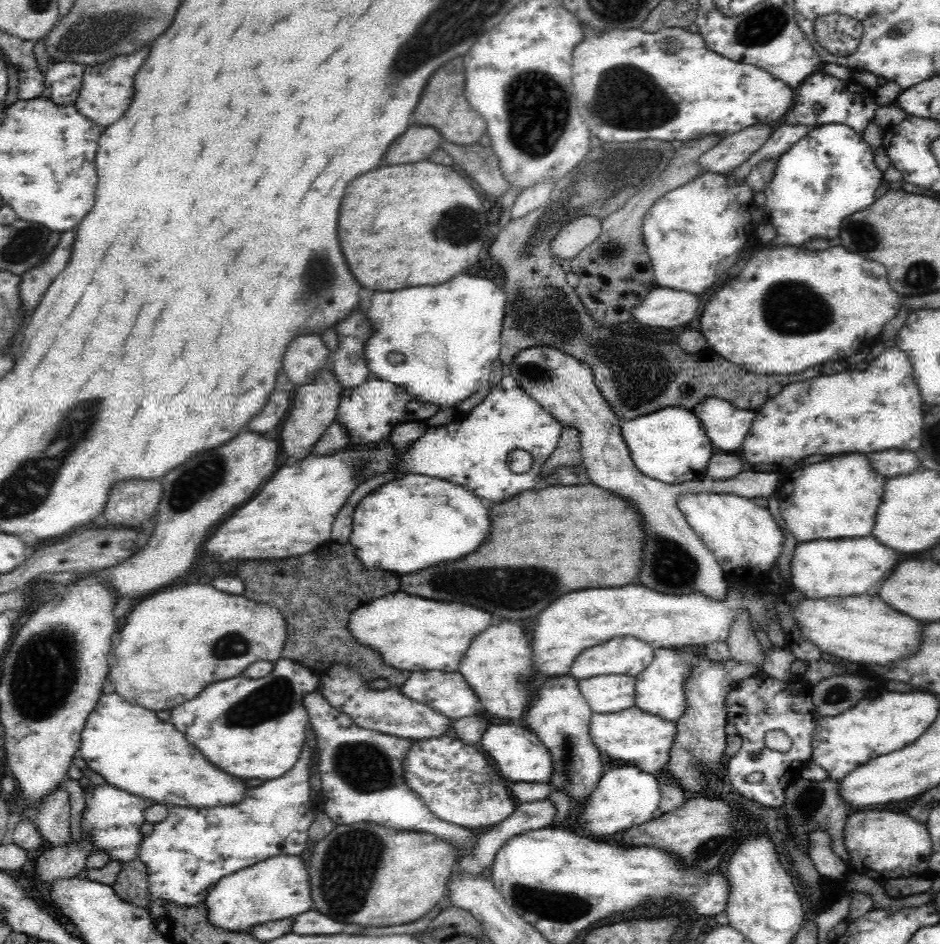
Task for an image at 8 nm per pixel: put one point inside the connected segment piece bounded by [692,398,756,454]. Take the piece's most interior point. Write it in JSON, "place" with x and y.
{"place":[726,426]}

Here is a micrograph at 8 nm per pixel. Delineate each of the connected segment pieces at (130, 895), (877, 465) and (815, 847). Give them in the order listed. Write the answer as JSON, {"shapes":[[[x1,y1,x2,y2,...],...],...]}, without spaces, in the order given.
{"shapes":[[[140,858,124,864,120,874,116,876,116,882,112,884,118,898,126,900,128,904,140,906,140,908,150,908,154,904,154,900,152,900,152,894,148,892,146,870,148,870,148,866,144,866,144,862]],[[884,450,884,452,872,452,868,454,870,470,876,470,882,476,894,478,898,474,910,474,910,470,918,470,920,460,916,452,910,450]],[[814,830,814,834,810,834,810,858,822,876,828,876,832,880,844,880,848,868,832,852,830,836,824,830]]]}

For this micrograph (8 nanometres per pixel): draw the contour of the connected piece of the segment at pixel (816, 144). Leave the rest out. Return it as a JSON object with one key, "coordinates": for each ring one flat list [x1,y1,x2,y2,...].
{"coordinates":[[846,124,814,126,814,130,810,130,806,138,796,142,786,154,778,158,774,180,764,190,766,192,764,222,774,226,776,236,774,236,774,242,768,242,768,244,758,242,754,250,760,252,760,250,774,250,774,248,784,248,784,246,800,246,804,240,810,240,810,238,826,238,826,240,836,238,840,234,842,218,852,216,854,212,864,210,876,202,874,192,880,184,880,178,884,178,884,172,880,172,874,166,872,148,856,130,852,130]]}

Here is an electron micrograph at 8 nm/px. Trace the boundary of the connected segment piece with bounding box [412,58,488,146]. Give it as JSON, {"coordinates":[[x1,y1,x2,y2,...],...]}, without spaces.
{"coordinates":[[462,58,450,60,444,66,438,68,436,74,432,74,430,82,426,82,426,88,420,96,420,102,414,110,412,116,412,124,416,126,428,126,428,128,436,128,442,134,442,140,450,142,450,144,458,144,458,146,472,146,478,144,478,140,486,134,486,120,480,112,476,112,472,108,472,104,468,102,468,98,464,96,464,88,466,88,466,78,464,78,464,68,462,68]]}

